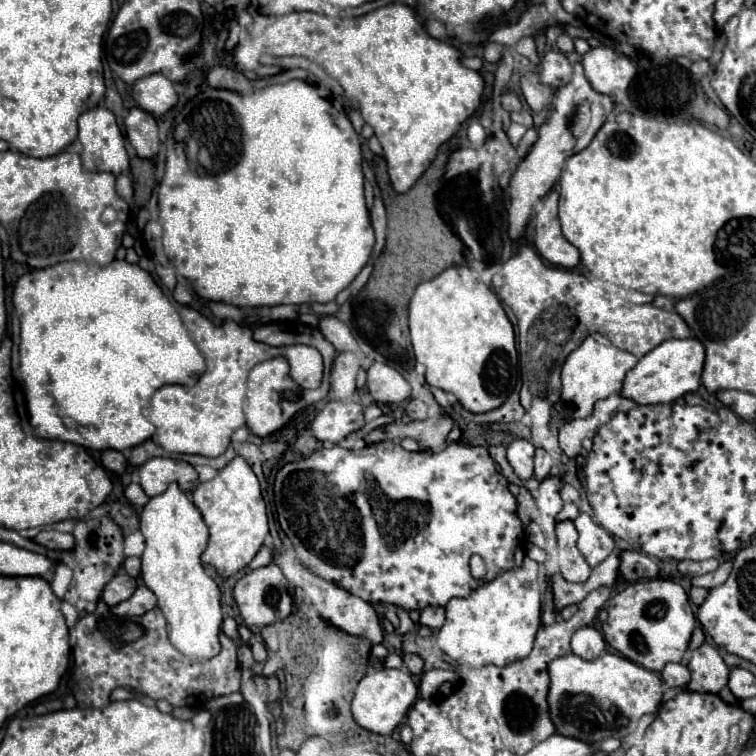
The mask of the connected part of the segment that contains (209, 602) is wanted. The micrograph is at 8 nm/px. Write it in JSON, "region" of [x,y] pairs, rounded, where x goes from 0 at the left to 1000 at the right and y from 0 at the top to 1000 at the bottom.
{"region":[[[238,639],[201,657],[185,679],[185,702],[193,713],[188,731],[188,766],[209,790],[209,803],[222,819],[225,848],[254,872],[278,872],[291,861],[288,835],[294,821],[291,782],[272,758],[265,734],[275,718],[275,694]]]}

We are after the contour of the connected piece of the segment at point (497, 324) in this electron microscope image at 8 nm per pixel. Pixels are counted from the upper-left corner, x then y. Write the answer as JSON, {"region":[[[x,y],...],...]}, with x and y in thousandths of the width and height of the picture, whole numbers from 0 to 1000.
{"region":[[[590,353],[577,366],[553,374],[540,410],[546,467],[566,485],[569,509],[601,520],[622,544],[648,544],[669,530],[688,485],[680,430],[653,382],[638,374],[624,353]]]}

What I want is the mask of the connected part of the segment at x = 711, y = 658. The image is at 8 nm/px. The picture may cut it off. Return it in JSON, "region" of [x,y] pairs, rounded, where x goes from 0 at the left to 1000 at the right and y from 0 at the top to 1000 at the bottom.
{"region":[[[929,851],[915,861],[910,885],[915,888],[915,898],[907,911],[926,917],[950,917],[960,906],[966,893],[966,885],[955,874],[950,856],[942,851]]]}

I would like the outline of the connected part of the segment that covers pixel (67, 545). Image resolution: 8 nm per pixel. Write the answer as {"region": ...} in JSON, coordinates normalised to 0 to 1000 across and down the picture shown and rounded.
{"region":[[[61,700],[48,710],[50,718],[56,718],[63,726],[71,729],[95,729],[101,724],[101,713],[95,705],[82,705],[74,700]]]}

